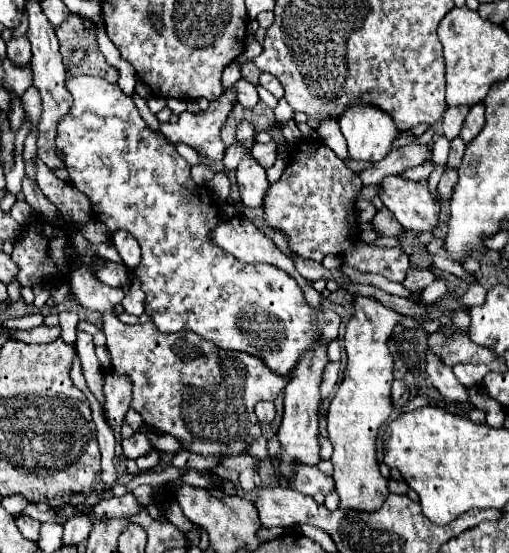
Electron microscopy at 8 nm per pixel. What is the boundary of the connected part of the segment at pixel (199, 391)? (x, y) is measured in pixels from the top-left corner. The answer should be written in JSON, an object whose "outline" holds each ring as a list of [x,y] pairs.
{"outline":[[[83,267],[71,273],[71,293],[83,307],[103,315],[103,333],[107,337],[111,367],[117,369],[119,375],[131,379],[131,409],[135,409],[143,417],[145,425],[149,425],[153,431],[173,435],[181,441],[183,449],[197,455],[241,455],[245,447],[261,435],[261,425],[253,413],[253,407],[263,399],[277,399],[277,395],[289,383],[289,375],[273,373],[263,363],[263,359],[253,357],[249,353],[219,349],[215,343],[209,343],[207,339],[191,331],[161,333],[153,321],[139,325],[121,323],[113,309],[123,300],[123,289],[107,287],[101,281],[91,279],[91,273]]]}

